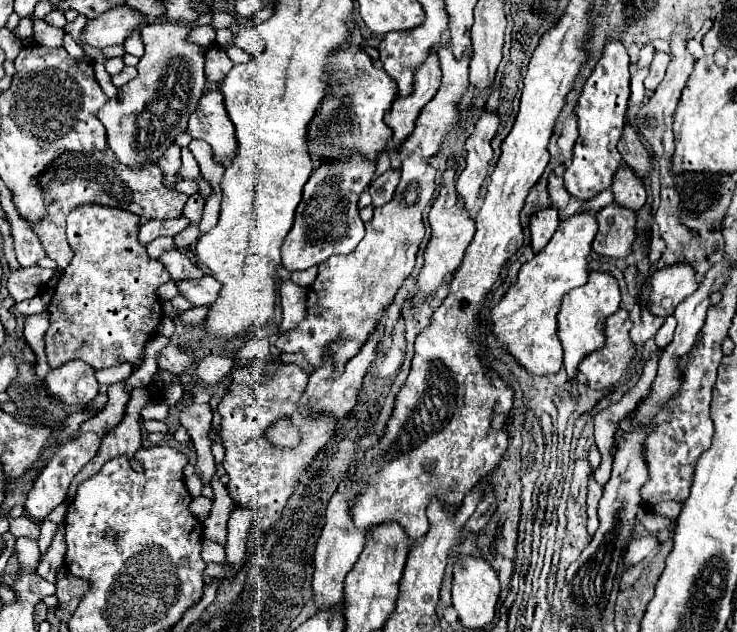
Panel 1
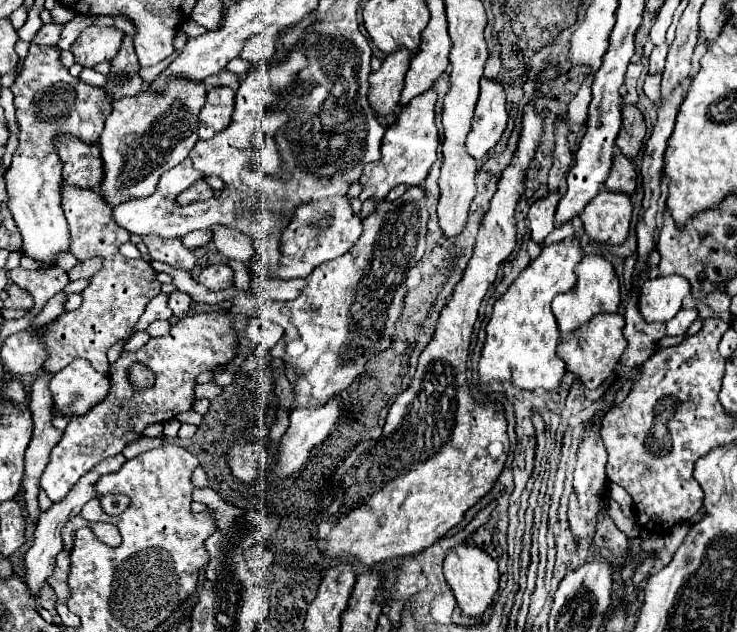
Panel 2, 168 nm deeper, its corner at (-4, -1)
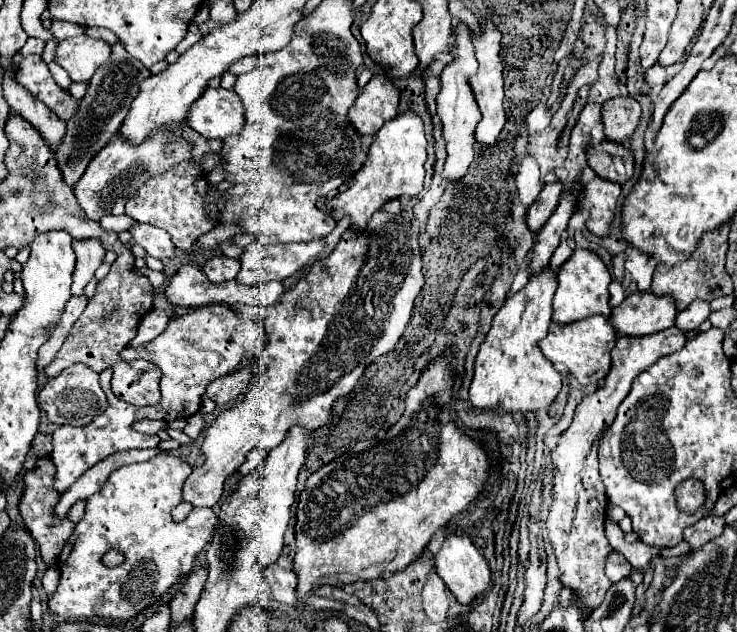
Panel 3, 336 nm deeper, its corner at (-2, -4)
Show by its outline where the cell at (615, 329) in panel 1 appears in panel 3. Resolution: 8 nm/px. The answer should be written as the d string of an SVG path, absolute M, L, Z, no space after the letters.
M591 316L591 318L583 318L579 322L571 322L567 326L559 326L557 322L551 322L549 332L543 340L539 340L539 348L545 354L547 360L551 362L561 362L567 366L569 374L577 378L577 382L581 386L591 384L599 384L611 368L611 348L615 346L615 330L611 330L613 326L609 324L609 320L605 316Z

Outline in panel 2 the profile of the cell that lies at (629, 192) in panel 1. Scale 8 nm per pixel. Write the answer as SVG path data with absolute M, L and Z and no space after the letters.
M615 155L613 171L605 181L605 189L613 193L633 195L637 191L637 173L635 173L633 161L629 161L625 155Z

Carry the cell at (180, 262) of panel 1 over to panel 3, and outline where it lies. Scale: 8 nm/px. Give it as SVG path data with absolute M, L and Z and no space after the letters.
M137 222L135 226L131 226L129 232L131 232L135 244L139 244L141 248L145 248L145 252L149 256L159 258L159 260L175 256L175 246L173 246L169 234L163 228Z

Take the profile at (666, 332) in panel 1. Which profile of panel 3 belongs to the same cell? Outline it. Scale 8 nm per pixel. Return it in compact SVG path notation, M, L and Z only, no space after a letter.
M697 300L697 302L691 302L691 306L687 306L687 310L679 312L677 314L677 322L675 326L689 332L689 330L695 330L701 322L705 322L711 314L711 306L709 302L705 300Z

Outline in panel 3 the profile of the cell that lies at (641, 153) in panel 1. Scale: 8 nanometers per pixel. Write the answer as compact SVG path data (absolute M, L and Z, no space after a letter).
M615 96L601 108L601 120L607 140L627 142L641 118L641 106L631 96Z

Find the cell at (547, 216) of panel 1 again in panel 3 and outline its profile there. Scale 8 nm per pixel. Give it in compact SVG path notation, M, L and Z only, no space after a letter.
M559 180L543 186L541 194L537 196L537 200L531 204L527 212L527 226L531 232L537 232L543 228L543 224L547 222L547 218L553 214L555 206L559 204L561 192L563 192L563 184Z

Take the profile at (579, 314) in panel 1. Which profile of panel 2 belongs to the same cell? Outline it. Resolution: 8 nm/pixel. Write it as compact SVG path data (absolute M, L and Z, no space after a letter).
M585 255L577 267L577 285L573 287L573 291L557 295L553 299L553 315L557 319L561 335L573 335L581 325L585 325L597 313L617 311L619 303L621 303L621 287L613 271L613 265L603 257Z

